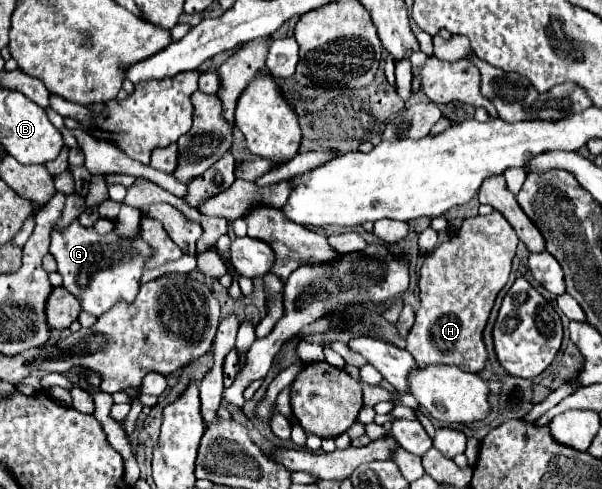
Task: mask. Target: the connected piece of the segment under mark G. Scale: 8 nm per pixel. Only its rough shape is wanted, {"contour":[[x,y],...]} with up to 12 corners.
{"contour":[[73,221],[51,233],[63,287],[99,317],[131,303],[153,249]]}

